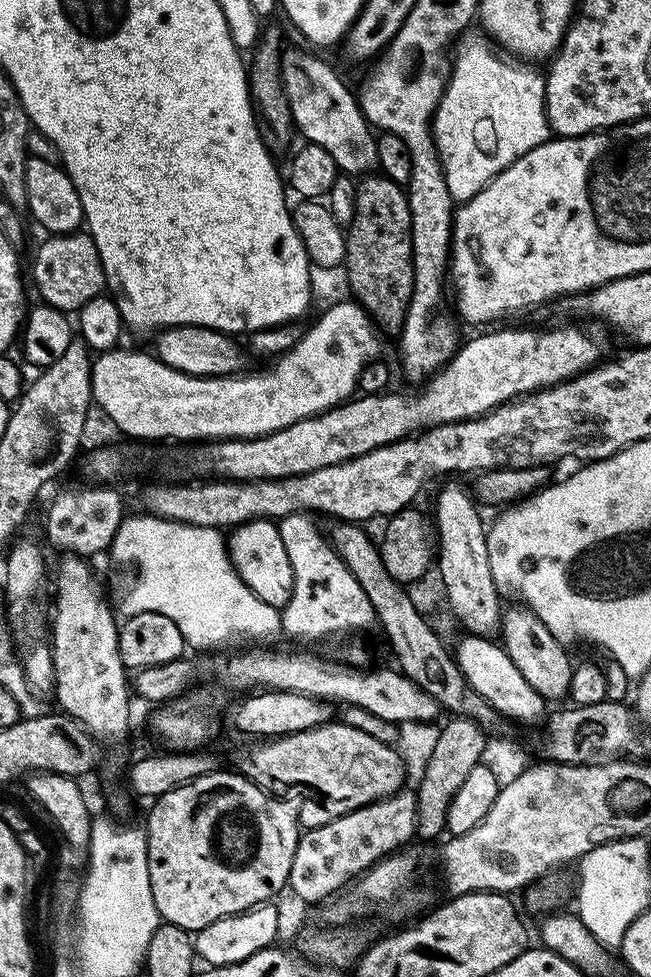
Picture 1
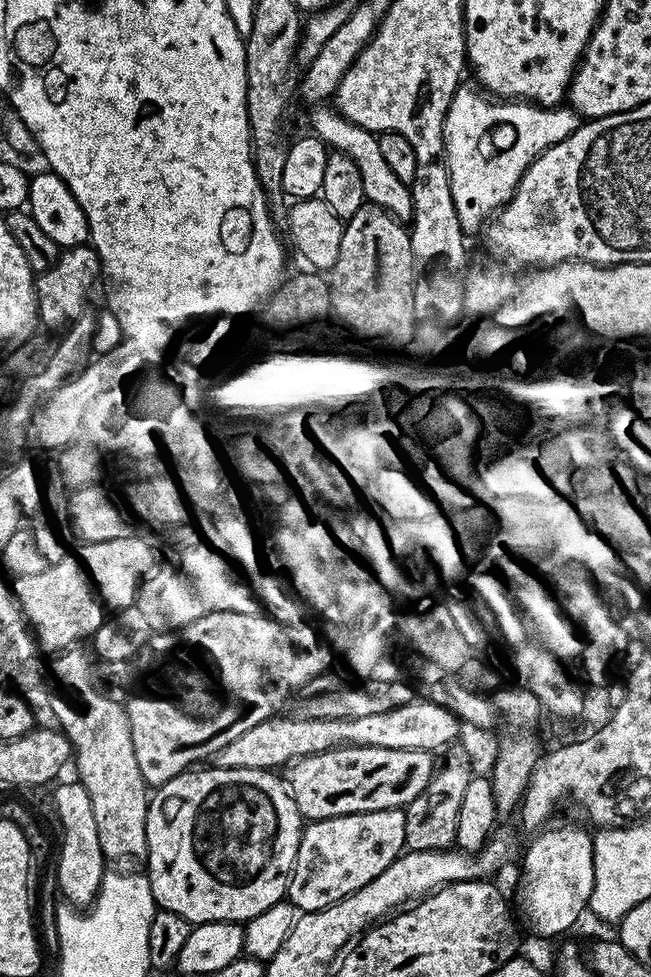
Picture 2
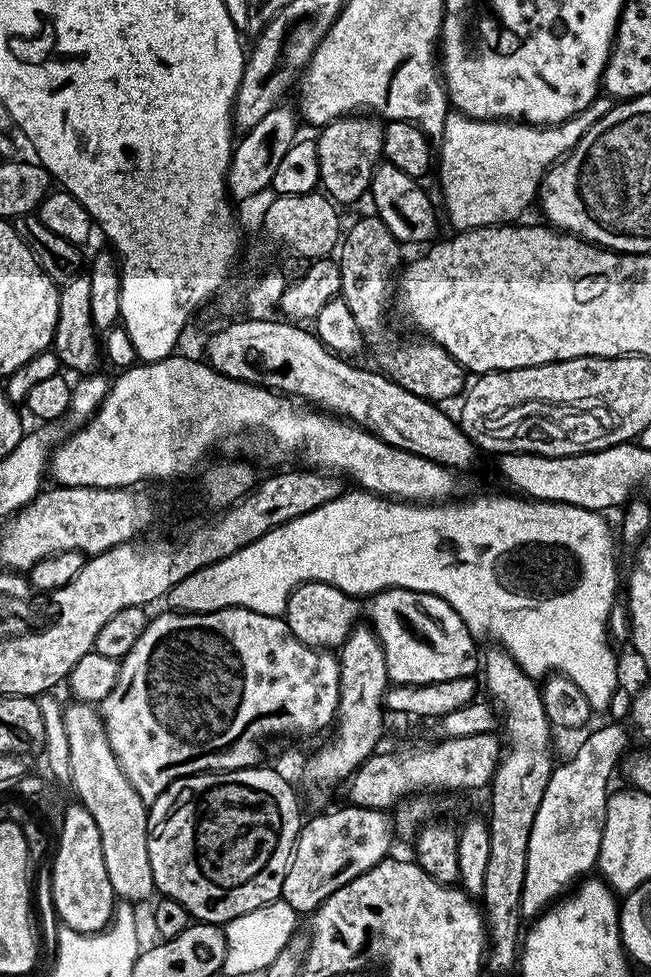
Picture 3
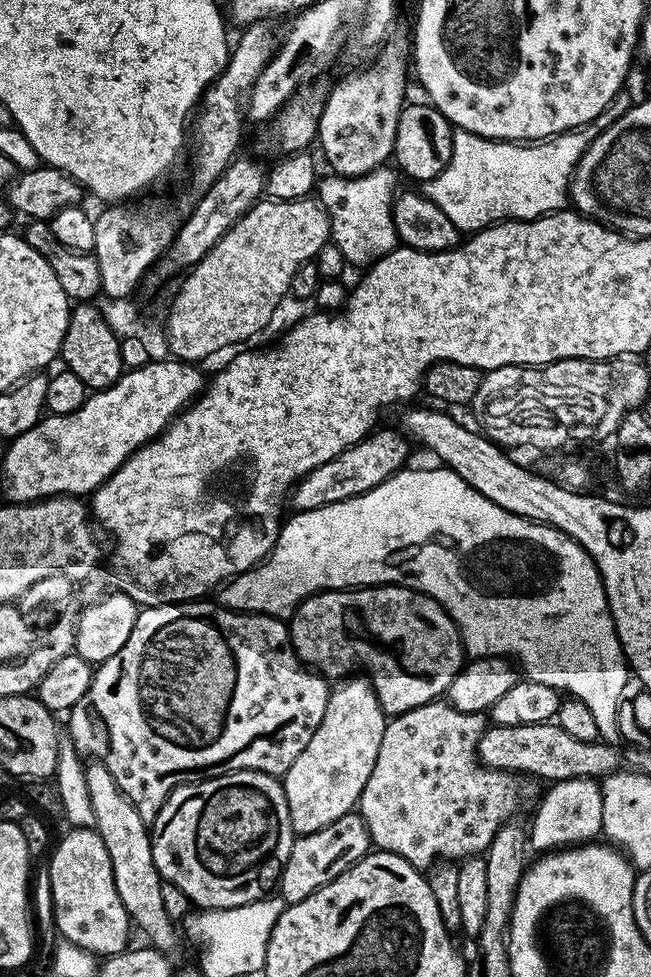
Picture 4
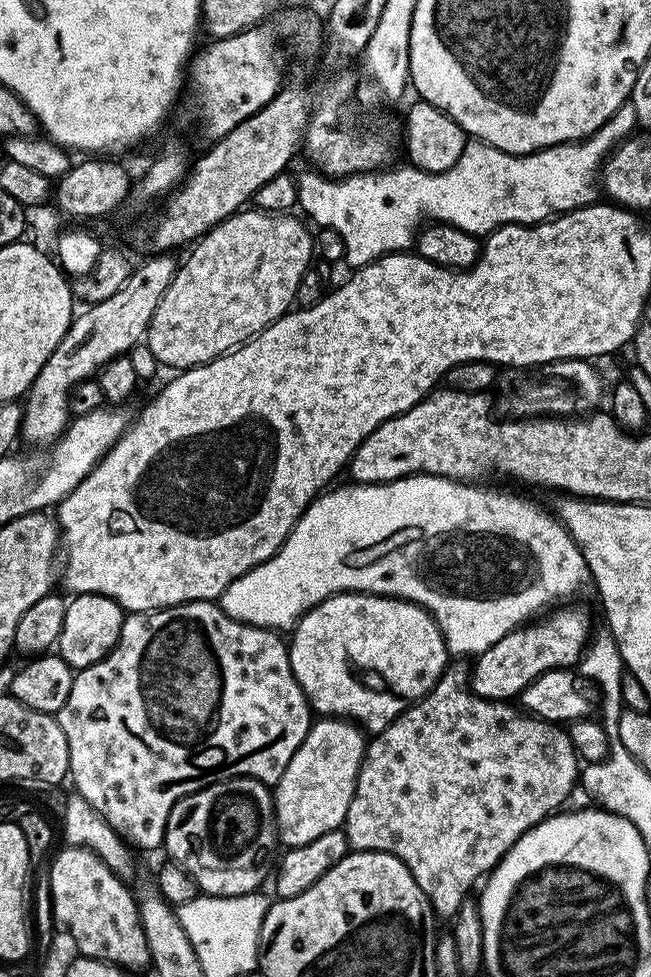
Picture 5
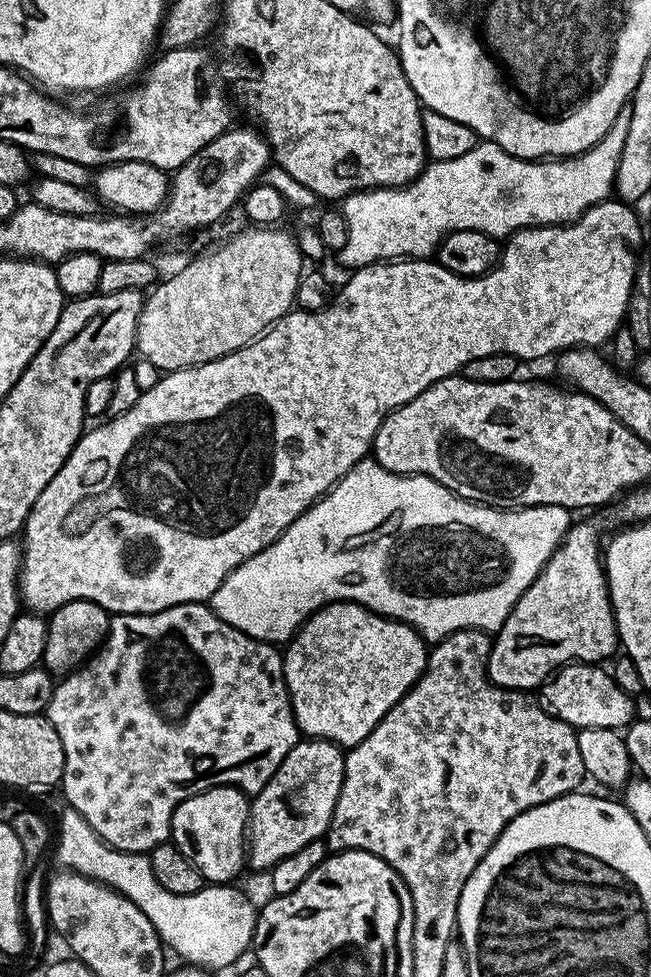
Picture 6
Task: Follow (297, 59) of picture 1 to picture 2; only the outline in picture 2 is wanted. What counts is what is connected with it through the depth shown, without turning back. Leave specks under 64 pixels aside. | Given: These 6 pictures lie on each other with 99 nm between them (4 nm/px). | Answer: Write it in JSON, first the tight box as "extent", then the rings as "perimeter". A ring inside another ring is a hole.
{"extent":[310,104,414,222],"perimeter":[[[326,104],[316,106],[310,116],[311,131],[328,145],[332,152],[342,152],[350,157],[354,166],[358,166],[358,174],[362,174],[362,190],[367,203],[377,204],[382,210],[390,213],[395,220],[401,222],[411,221],[414,202],[412,201],[409,184],[402,182],[394,170],[390,170],[390,165],[386,163],[386,158],[382,158],[380,141],[377,133],[368,132],[362,126],[350,123],[333,107],[326,107]]]}

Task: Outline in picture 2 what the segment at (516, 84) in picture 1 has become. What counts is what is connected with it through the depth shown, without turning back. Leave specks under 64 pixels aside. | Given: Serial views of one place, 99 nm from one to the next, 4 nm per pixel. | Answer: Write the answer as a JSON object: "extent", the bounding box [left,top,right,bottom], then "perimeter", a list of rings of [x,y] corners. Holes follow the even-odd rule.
{"extent":[444,88,578,234],"perimeter":[[[472,88],[456,89],[444,119],[450,193],[458,222],[468,234],[475,228],[483,229],[489,217],[508,203],[524,171],[547,148],[565,140],[578,127],[571,107],[541,106],[515,98],[489,98],[483,91]]]}

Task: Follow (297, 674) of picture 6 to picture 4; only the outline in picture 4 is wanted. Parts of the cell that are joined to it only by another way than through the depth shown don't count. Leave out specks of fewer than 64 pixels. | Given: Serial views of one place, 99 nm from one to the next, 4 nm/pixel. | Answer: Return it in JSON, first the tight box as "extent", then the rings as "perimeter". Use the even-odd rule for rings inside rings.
{"extent":[290,584,466,717],"perimeter":[[[400,584],[325,590],[315,596],[308,596],[291,613],[290,635],[296,655],[325,678],[347,677],[355,664],[361,664],[382,710],[389,717],[401,716],[404,712],[443,697],[450,682],[454,682],[454,678],[466,664],[464,642],[447,610],[425,592],[415,592],[414,589],[403,588]]]}

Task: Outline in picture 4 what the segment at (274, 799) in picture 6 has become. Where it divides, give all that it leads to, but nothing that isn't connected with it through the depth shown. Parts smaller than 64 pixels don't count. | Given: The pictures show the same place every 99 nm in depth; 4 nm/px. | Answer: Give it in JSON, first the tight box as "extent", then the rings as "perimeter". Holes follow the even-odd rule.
{"extent":[282,675,386,836],"perimeter":[[[363,675],[355,676],[341,679],[337,683],[340,685],[337,688],[335,685],[329,691],[326,714],[322,714],[322,722],[318,722],[314,738],[306,742],[306,750],[294,758],[294,766],[290,766],[290,770],[282,777],[286,806],[290,810],[292,831],[296,836],[314,834],[314,830],[322,830],[322,826],[330,826],[330,822],[338,822],[338,818],[353,811],[359,805],[362,790],[374,770],[378,746],[382,746],[386,714],[367,679]]]}

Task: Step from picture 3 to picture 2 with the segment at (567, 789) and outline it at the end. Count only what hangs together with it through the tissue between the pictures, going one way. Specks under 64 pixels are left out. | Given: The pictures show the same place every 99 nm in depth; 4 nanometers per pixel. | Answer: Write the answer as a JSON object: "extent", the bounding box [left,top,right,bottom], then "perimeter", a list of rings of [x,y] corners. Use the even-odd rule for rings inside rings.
{"extent":[516,824,594,938],"perimeter":[[[576,824],[545,827],[526,850],[520,861],[520,878],[516,885],[516,910],[526,920],[532,935],[552,938],[570,929],[589,907],[593,892],[594,840]]]}

